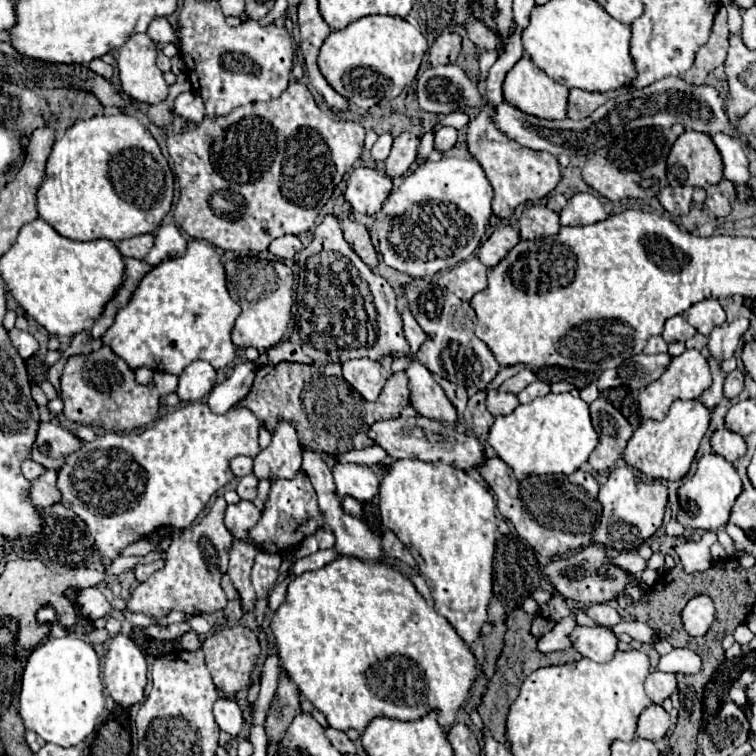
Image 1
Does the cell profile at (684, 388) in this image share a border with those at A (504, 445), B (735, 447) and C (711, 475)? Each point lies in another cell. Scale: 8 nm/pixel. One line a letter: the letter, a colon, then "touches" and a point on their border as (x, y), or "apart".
A: apart
B: apart
C: apart

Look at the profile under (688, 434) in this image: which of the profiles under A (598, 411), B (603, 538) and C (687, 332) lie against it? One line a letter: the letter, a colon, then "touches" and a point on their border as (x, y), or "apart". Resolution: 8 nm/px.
A: touches (627, 443)
B: touches (645, 476)
C: apart

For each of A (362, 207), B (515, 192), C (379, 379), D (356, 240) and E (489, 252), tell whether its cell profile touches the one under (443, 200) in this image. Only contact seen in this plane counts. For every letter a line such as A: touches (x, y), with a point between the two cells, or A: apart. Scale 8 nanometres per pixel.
A: touches (383, 203)
B: touches (488, 181)
C: apart
D: touches (377, 250)
E: touches (481, 243)

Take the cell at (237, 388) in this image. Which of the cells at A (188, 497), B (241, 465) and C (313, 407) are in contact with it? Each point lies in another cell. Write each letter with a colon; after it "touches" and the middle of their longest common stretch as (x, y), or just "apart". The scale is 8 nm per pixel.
A: touches (213, 411)
B: apart
C: touches (250, 388)

